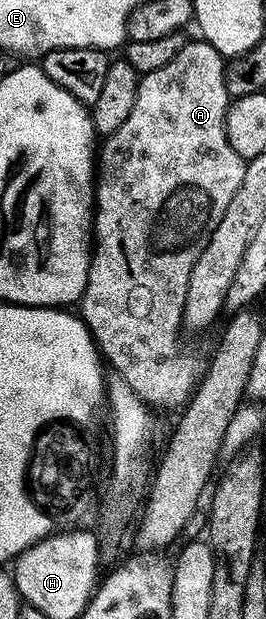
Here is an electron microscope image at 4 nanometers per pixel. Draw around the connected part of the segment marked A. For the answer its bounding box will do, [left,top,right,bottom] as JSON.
[80,40,247,410]

